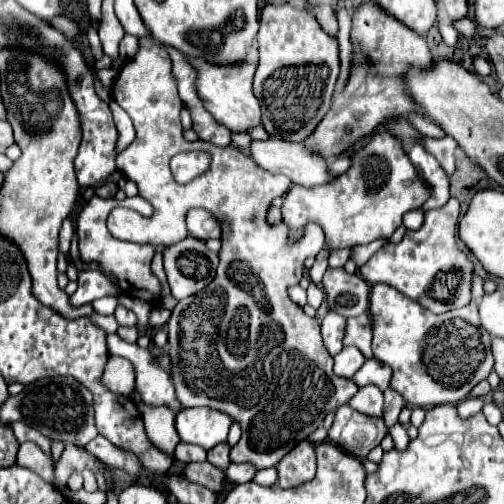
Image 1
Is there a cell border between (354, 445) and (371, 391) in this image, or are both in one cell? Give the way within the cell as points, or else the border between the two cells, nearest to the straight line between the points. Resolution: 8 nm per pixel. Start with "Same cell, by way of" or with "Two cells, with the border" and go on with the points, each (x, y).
Two cells, with the border (348, 404), (353, 409), (356, 409), (361, 413), (369, 414), (370, 416), (382, 417)

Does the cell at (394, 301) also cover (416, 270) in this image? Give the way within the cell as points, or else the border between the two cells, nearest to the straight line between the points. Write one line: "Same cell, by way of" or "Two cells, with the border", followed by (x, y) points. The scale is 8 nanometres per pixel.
Two cells, with the border (371, 285), (375, 283), (390, 285), (434, 314), (446, 313), (451, 309), (464, 307), (472, 300)

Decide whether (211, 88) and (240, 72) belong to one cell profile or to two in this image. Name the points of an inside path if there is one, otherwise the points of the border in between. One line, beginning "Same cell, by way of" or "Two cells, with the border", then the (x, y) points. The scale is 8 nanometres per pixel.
Same cell, by way of (230, 92)

